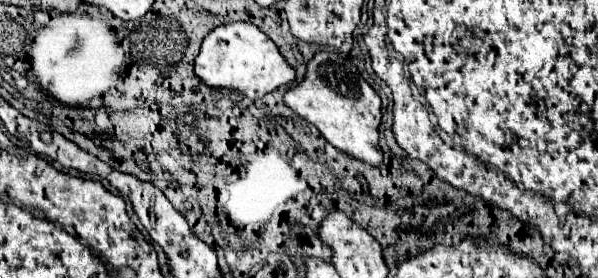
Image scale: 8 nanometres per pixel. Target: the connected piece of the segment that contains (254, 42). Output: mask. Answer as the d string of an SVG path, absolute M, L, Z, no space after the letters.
M227 22L209 32L195 58L195 74L211 88L239 90L247 98L263 98L267 92L295 80L295 70L279 54L273 40L251 22Z

